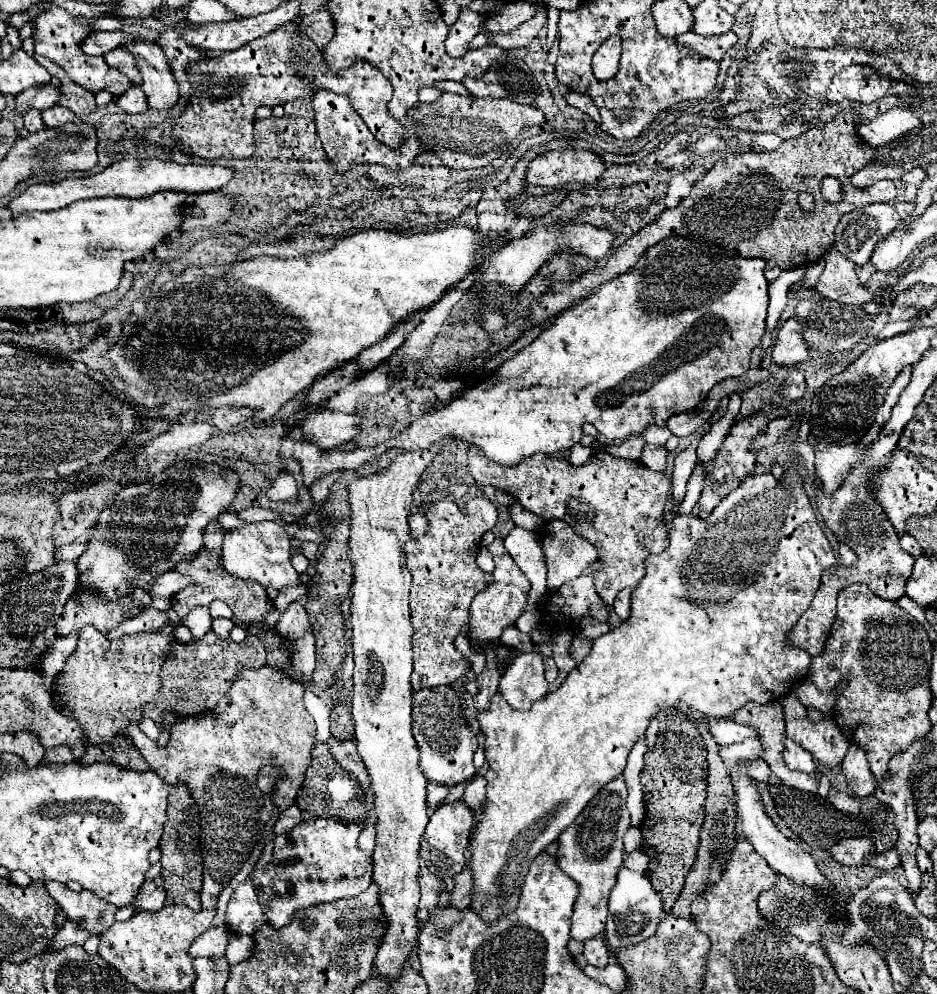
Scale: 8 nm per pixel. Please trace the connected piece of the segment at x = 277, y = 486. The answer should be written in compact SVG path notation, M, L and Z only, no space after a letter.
M282 473L276 483L268 489L268 499L272 501L296 501L296 481L292 475Z

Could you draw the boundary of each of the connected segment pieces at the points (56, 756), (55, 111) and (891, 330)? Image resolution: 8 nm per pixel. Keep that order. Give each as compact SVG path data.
M70 747L48 749L42 759L42 763L72 763L72 761L76 761L76 757L70 753Z
M54 105L52 109L48 109L48 111L42 113L42 119L44 119L44 125L46 125L46 127L58 129L58 127L70 123L70 121L74 119L74 113L72 113L70 109L66 109L66 107Z
M906 320L906 321L896 321L893 323L888 323L885 328L883 328L878 334L877 339L887 339L893 337L894 335L904 333L909 331L912 326L916 325L917 323L913 320Z

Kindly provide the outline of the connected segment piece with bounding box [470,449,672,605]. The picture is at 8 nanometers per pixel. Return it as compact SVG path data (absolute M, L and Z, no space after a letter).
M470 449L470 461L480 463L480 471L476 471L476 475L480 475L476 477L480 487L506 489L524 509L546 521L566 521L576 535L596 545L604 565L594 573L594 585L606 605L614 603L620 589L632 589L642 581L648 555L662 553L668 547L666 509L672 495L670 481L664 473L652 471L640 461L620 459L600 451L594 453L586 465L572 467L564 457L536 453L520 465L504 467L476 449Z

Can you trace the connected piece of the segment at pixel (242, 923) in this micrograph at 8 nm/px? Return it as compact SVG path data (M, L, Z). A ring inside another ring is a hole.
M248 877L242 885L236 887L228 901L226 911L226 925L232 933L252 935L266 923L266 917L260 911L260 903L256 897L256 889L252 877Z

